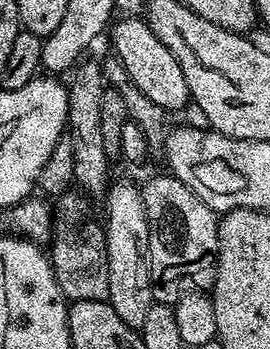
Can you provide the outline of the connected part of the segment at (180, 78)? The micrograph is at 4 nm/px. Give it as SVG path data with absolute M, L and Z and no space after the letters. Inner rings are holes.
M141 16L117 21L113 22L108 38L110 37L111 43L114 44L113 56L118 58L124 71L128 71L130 81L136 83L136 87L140 87L140 91L144 91L144 95L148 95L148 99L152 99L152 103L156 103L160 108L182 111L192 98L188 79L184 79L184 71L176 55L172 55L172 51L168 51L168 47L164 47L164 43L156 39L152 27Z

